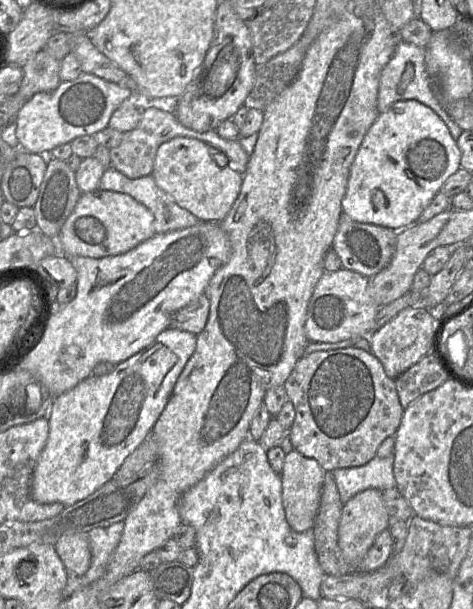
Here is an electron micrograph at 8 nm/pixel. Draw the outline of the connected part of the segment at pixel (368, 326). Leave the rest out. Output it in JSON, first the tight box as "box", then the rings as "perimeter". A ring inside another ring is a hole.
{"box":[306,267,379,343],"perimeter":[[[343,267],[335,272],[325,271],[308,304],[306,336],[309,342],[326,343],[370,336],[379,307],[369,293],[369,278]]]}

